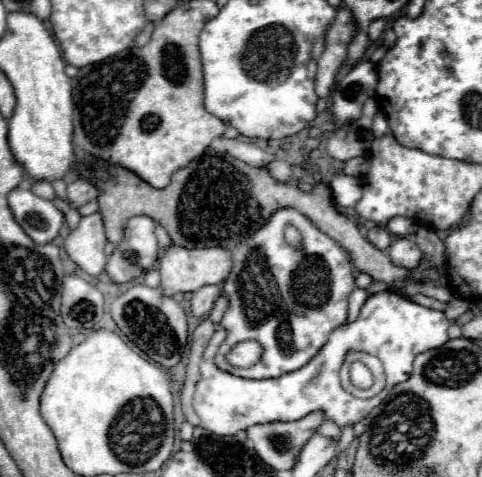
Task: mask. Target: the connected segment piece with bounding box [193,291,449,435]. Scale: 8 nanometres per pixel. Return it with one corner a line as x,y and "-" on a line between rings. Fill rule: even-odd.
395,291
375,293
365,301
359,317
353,323
347,323
339,327
337,331
333,331
325,347
305,367
301,367
301,371
293,371
293,373
287,373
275,379
263,379
263,381
241,379
221,371
215,365
213,359
215,359
217,347
227,335
223,329
219,329
213,333
203,353
203,359
199,363
201,379
195,385
193,407
201,419
201,427
215,435
235,435
237,431
257,423
295,421
315,409
325,411
327,417
331,417
337,425
345,427
347,423
363,421
389,395
391,387
407,381
413,369
413,359
419,353
437,349
443,343
447,343
449,341
447,327
449,327
449,321
443,315
443,311
421,307
405,297
399,297
-
349,349
371,353
383,361
383,367
387,373
387,385
379,395
371,399
355,399
341,387
339,369

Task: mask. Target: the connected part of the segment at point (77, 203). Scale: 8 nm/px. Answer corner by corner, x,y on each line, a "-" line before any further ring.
79,177
79,179
75,179
75,181
71,181
71,183
67,185
69,205
75,207
75,209
79,209
83,203
95,199
97,195
99,195
97,187
95,187
93,183
87,183
83,177

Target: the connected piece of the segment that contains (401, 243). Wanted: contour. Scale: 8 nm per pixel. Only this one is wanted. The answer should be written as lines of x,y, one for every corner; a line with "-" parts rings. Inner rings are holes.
409,237
397,239
389,247
389,257
391,257
391,263
407,271
417,271
421,265
421,251
415,247
415,243

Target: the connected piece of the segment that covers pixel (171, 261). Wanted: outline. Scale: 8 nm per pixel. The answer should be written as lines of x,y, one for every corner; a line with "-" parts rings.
173,245
169,247
161,259
159,259
159,273
161,273
161,289
165,295
175,295
175,293
187,293
187,291
197,291
199,287
205,285
215,285
223,283
227,275
231,273
231,263
233,255
225,247
203,247
203,249
187,249

